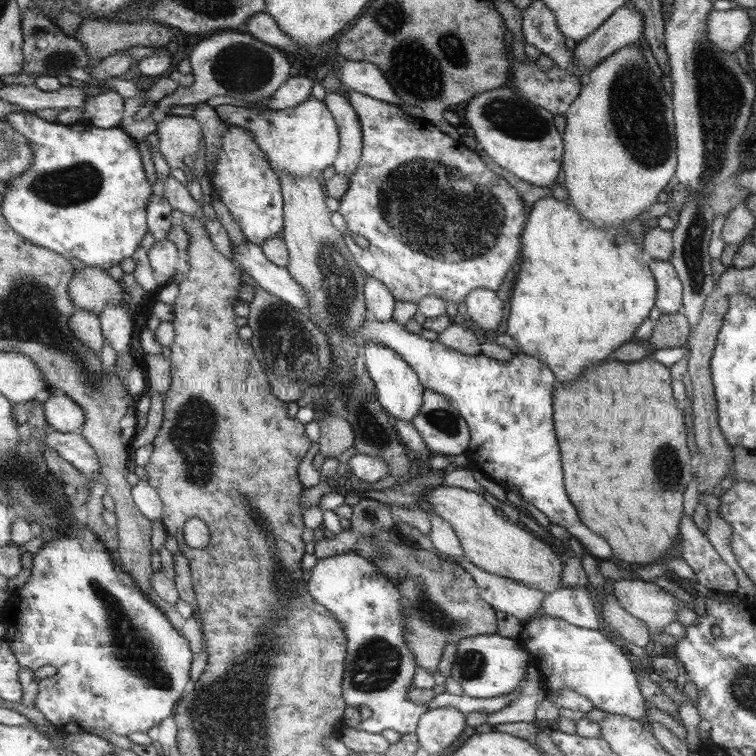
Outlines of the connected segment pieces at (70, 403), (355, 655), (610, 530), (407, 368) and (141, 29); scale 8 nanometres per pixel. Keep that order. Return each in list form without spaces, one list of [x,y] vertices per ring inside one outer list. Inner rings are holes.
[[[51,389],[51,393],[44,395],[43,398],[44,418],[54,430],[74,433],[78,426],[82,426],[82,422],[84,422],[83,407],[77,401],[72,400],[72,397]]]
[[[352,550],[339,551],[337,556],[320,559],[317,566],[307,573],[307,589],[319,604],[339,620],[347,633],[346,674],[343,676],[343,696],[348,706],[357,708],[368,706],[372,716],[364,719],[360,726],[370,734],[382,734],[384,730],[396,730],[401,735],[414,733],[418,730],[419,720],[424,712],[428,712],[426,705],[416,704],[410,700],[408,691],[415,686],[414,677],[419,667],[415,660],[415,653],[407,647],[406,621],[404,615],[403,594],[399,586],[392,579],[388,579],[372,561],[359,556]]]
[[[648,356],[638,362],[622,362],[619,360],[608,360],[606,364],[600,364],[598,370],[588,372],[582,378],[572,382],[572,384],[562,384],[558,382],[554,394],[554,408],[556,408],[556,432],[560,432],[560,448],[564,448],[564,472],[568,472],[568,492],[572,492],[572,500],[576,500],[576,508],[580,508],[580,516],[600,532],[600,536],[608,536],[607,544],[611,546],[612,552],[628,566],[646,566],[660,562],[660,558],[674,546],[678,540],[678,530],[680,530],[680,518],[682,518],[682,496],[686,492],[688,482],[694,478],[690,460],[690,450],[688,450],[688,436],[686,436],[686,426],[684,426],[684,414],[676,406],[676,398],[672,396],[670,388],[670,366],[666,368],[664,362],[656,362],[656,359]]]
[[[368,342],[364,347],[364,366],[374,381],[378,402],[392,418],[412,421],[423,407],[423,394],[426,390],[418,373],[395,349],[388,348],[386,344]]]
[[[84,15],[82,24],[80,24],[77,32],[72,37],[76,37],[81,46],[85,47],[92,66],[94,66],[98,64],[98,61],[119,52],[119,50],[124,51],[136,46],[166,48],[170,41],[176,38],[176,32],[172,30],[172,27],[153,23],[152,21],[100,21],[98,18],[90,18],[88,15]]]

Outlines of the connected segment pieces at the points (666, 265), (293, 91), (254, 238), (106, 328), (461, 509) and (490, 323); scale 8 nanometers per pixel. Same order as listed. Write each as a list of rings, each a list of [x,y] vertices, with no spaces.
[[[648,258],[651,272],[658,282],[656,308],[663,314],[679,312],[683,306],[683,281],[671,261]]]
[[[292,76],[283,86],[280,86],[264,107],[270,110],[284,110],[293,108],[309,100],[312,96],[314,82],[306,76]]]
[[[227,125],[222,134],[222,147],[214,159],[213,192],[226,205],[248,241],[260,245],[280,236],[283,230],[283,195],[279,175],[260,150],[255,136],[247,129]]]
[[[120,304],[108,306],[99,314],[101,332],[116,350],[116,356],[130,350],[135,321]]]
[[[442,484],[425,493],[430,509],[434,509],[454,528],[468,562],[503,578],[518,580],[546,594],[561,588],[562,560],[546,542],[542,542],[542,538],[536,538],[530,534],[530,530],[520,528],[518,523],[504,520],[499,510],[488,503],[483,494]]]
[[[484,288],[476,289],[467,296],[466,310],[468,310],[468,316],[470,316],[481,329],[484,329],[484,331],[496,331],[498,329],[498,324],[500,324],[502,318],[504,318],[504,302],[496,296],[496,291]]]

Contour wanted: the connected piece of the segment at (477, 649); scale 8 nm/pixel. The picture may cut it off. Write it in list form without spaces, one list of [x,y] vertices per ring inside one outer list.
[[[483,634],[457,642],[452,677],[463,688],[465,695],[472,698],[494,698],[506,695],[518,688],[526,678],[524,670],[530,666],[531,653],[523,644],[512,637]]]

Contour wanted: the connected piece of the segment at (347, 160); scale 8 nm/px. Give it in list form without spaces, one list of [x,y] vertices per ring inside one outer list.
[[[327,92],[324,103],[338,122],[340,135],[340,150],[338,158],[332,164],[335,172],[351,178],[356,171],[363,147],[363,132],[359,116],[352,107],[352,103],[342,92]]]

